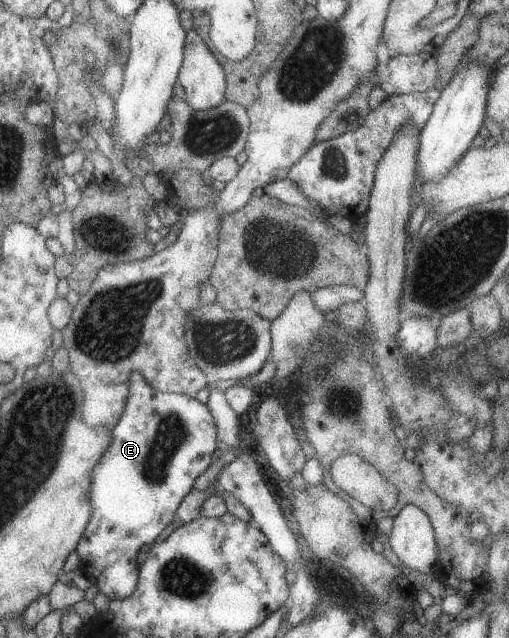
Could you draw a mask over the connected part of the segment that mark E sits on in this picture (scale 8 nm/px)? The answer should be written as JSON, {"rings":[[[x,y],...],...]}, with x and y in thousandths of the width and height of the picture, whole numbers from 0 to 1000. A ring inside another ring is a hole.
{"rings":[[[271,583],[255,585],[251,594],[255,616],[244,647],[218,672],[216,697],[179,735],[175,784],[181,801],[147,861],[157,897],[212,940],[248,939],[263,929],[273,890],[271,861],[299,851],[338,818],[352,788],[377,768],[381,751],[417,724],[417,710],[424,705],[424,666],[403,632],[361,618],[306,613]]]}

